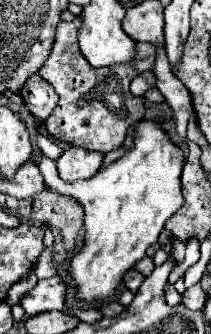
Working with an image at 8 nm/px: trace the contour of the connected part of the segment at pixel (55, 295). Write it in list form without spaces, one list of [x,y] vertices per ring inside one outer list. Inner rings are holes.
[[[53,276],[39,280],[35,288],[31,288],[23,296],[21,306],[27,316],[35,316],[47,310],[63,310],[63,302],[65,302],[65,284],[61,278]]]

